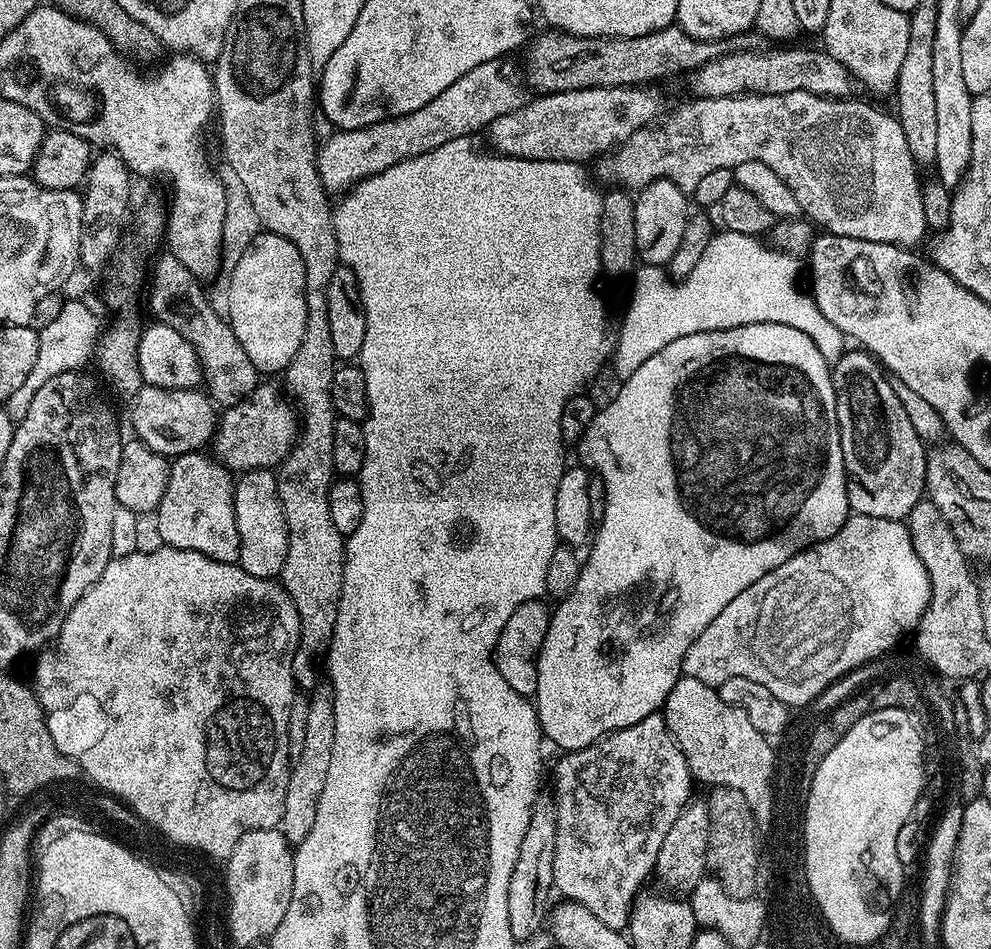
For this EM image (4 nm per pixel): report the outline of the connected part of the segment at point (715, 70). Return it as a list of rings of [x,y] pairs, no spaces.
[[[774,46],[770,52],[735,52],[729,50],[723,56],[714,58],[710,62],[706,62],[701,68],[695,68],[687,77],[688,84],[696,91],[695,95],[700,98],[722,98],[723,96],[765,96],[766,94],[794,94],[794,90],[802,90],[810,94],[818,94],[819,96],[831,96],[833,98],[848,98],[853,95],[854,81],[852,75],[846,70],[846,66],[842,66],[833,56],[829,56],[827,52],[816,48],[780,48],[784,46]]]

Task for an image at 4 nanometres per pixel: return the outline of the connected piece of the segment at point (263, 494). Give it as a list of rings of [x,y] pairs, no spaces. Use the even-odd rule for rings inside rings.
[[[266,468],[245,472],[235,485],[234,518],[238,522],[240,568],[246,570],[246,574],[254,574],[254,578],[279,577],[286,562],[288,527],[276,489],[276,472]]]

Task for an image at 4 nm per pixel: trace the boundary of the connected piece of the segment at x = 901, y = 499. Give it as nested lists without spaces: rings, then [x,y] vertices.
[[[845,351],[844,357],[831,365],[844,471],[848,474],[848,506],[857,516],[904,520],[916,503],[925,499],[929,449],[925,441],[914,434],[914,425],[906,418],[906,410],[902,410],[902,402],[898,402],[898,394],[894,394],[885,369],[876,357],[870,352],[855,351]]]

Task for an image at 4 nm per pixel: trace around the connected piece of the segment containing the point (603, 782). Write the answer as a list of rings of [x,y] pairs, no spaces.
[[[653,717],[642,718],[642,722],[611,732],[582,750],[564,752],[556,764],[555,891],[560,891],[564,900],[586,906],[586,910],[590,910],[590,914],[594,914],[594,918],[600,919],[605,926],[621,930],[627,929],[636,898],[647,885],[644,883],[648,876],[650,880],[656,871],[658,850],[662,850],[666,833],[694,796],[694,777],[691,772],[682,770],[678,742],[671,738],[652,740],[652,723]]]

